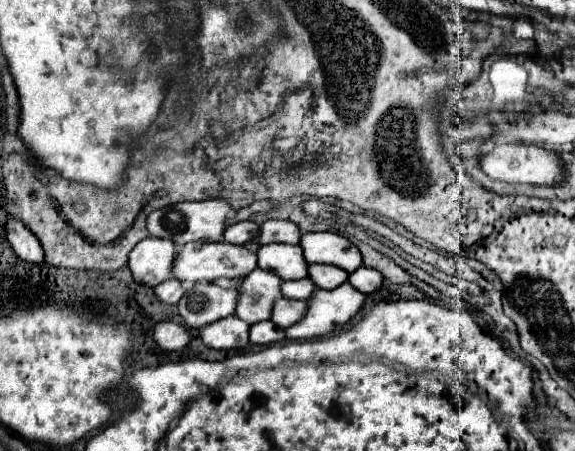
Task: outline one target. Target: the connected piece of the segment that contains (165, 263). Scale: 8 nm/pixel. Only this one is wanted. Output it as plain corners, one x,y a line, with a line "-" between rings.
159,237
143,239
129,253
129,269
133,273
133,279
147,287
155,287
161,281
171,279
175,253
177,247
173,241
159,239

